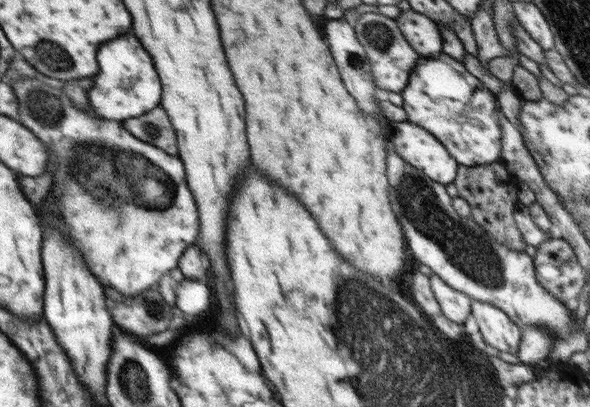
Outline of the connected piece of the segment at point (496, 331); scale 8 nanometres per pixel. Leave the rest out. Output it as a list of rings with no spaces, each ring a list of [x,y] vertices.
[[[472,299],[471,308],[471,314],[478,321],[486,344],[495,347],[499,352],[517,354],[522,330],[509,318],[509,315],[490,302],[475,299]]]

